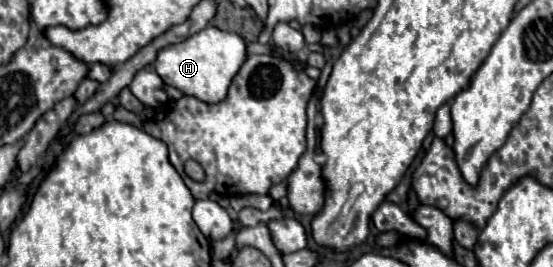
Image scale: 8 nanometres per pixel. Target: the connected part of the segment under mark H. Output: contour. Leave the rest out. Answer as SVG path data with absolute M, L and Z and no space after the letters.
M206 26L198 34L188 36L178 44L162 48L152 66L156 74L164 80L164 84L178 88L186 96L196 96L202 102L214 104L226 98L228 86L244 60L246 60L246 42L238 34Z

